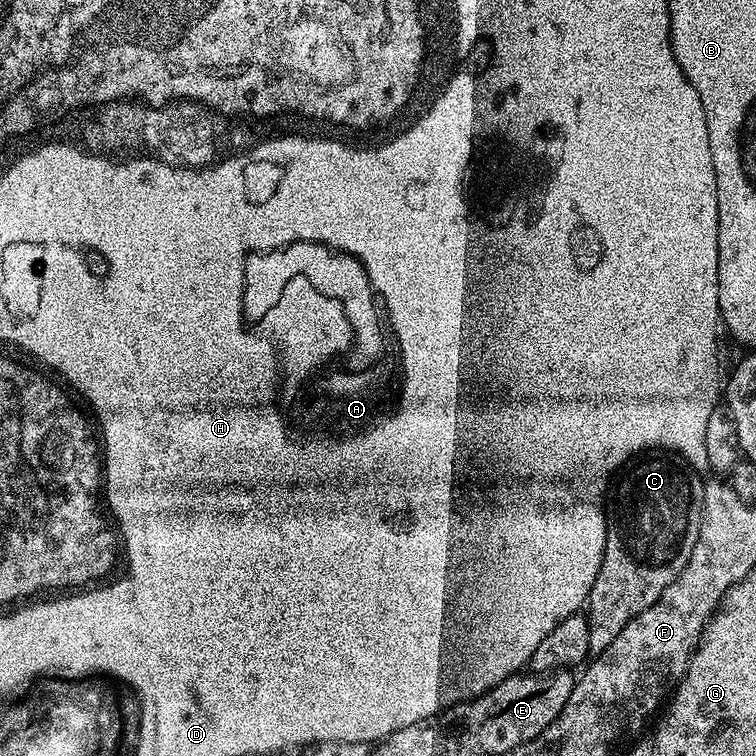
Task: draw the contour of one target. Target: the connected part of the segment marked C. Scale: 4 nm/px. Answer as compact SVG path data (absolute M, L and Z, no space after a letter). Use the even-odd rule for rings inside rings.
M649 450L619 469L618 476L621 476L621 480L617 479L610 488L610 504L616 509L613 512L611 509L611 519L608 520L606 550L586 605L590 626L589 653L592 654L606 650L606 646L610 646L610 642L614 642L618 634L622 634L626 622L630 622L638 614L642 614L642 610L654 606L654 602L662 598L662 590L666 590L666 586L670 586L670 582L674 582L682 574L698 542L700 529L701 473L688 465L686 458L682 458L677 452Z

